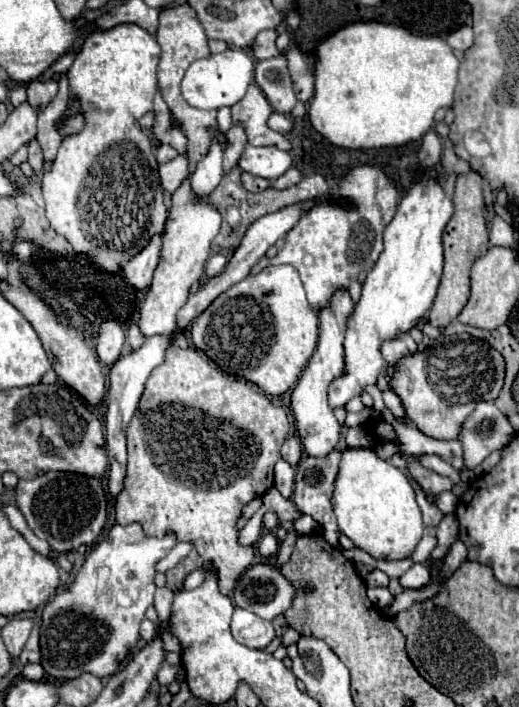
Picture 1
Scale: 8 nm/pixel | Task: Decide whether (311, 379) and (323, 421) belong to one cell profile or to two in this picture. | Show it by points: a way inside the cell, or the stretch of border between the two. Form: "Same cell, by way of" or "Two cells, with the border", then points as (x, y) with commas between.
Same cell, by way of (309, 401)

